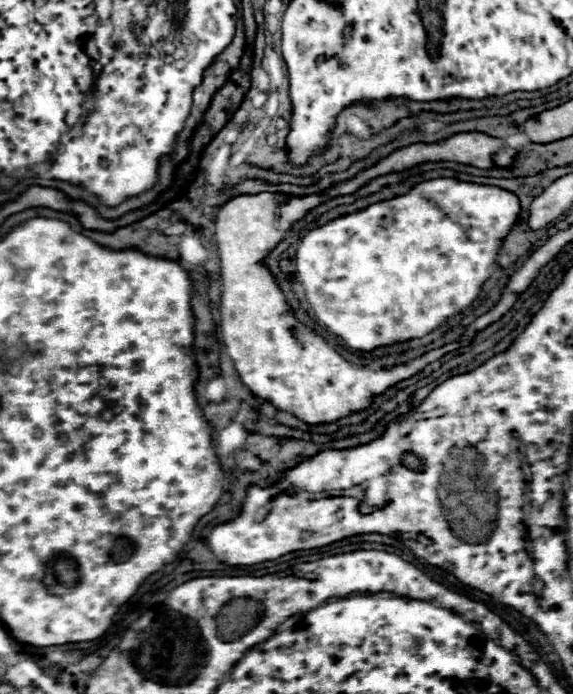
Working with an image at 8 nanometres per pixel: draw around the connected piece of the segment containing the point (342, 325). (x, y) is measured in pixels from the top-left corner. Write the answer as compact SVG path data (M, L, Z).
M449 177L429 179L421 185L415 185L405 195L397 195L393 199L373 203L373 205L357 211L357 213L335 217L335 219L327 221L325 225L319 225L319 227L307 231L307 235L301 239L301 243L295 251L295 277L301 281L301 285L305 289L305 297L311 305L311 316L314 320L331 333L335 333L337 337L341 337L353 351L373 351L377 347L395 345L395 343L403 343L403 341L409 341L409 339L425 337L431 331L435 331L437 327L441 327L447 319L459 315L463 309L467 309L479 297L483 283L491 275L491 267L495 265L499 249L501 249L505 237L509 235L509 231L515 227L519 213L521 213L519 197L511 191L501 189L501 187L465 183L465 181L449 179Z

